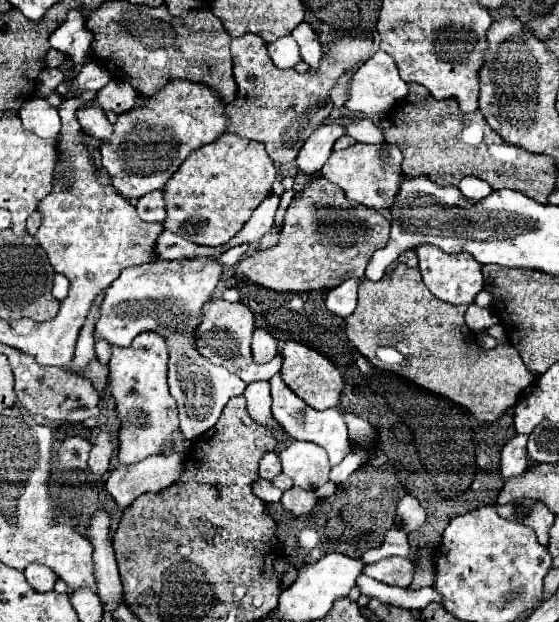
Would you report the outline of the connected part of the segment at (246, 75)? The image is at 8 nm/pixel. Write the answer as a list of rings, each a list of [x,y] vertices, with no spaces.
[[[244,33],[238,39],[232,39],[230,51],[234,61],[234,79],[238,85],[236,99],[228,103],[226,111],[232,117],[228,133],[254,139],[264,143],[268,155],[274,163],[290,163],[296,159],[300,147],[318,129],[334,111],[330,91],[338,85],[338,79],[360,67],[370,53],[374,41],[368,35],[360,37],[340,37],[328,45],[322,55],[318,71],[296,73],[294,69],[278,69],[268,57],[266,45],[254,33]]]

